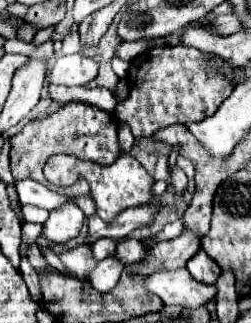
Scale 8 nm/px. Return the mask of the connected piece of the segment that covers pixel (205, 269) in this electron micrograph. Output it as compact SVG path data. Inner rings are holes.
M198 251L188 263L186 263L186 269L190 271L190 275L200 281L200 283L206 283L206 285L212 285L218 275L220 275L220 267L208 259L208 255L204 255L204 251Z

